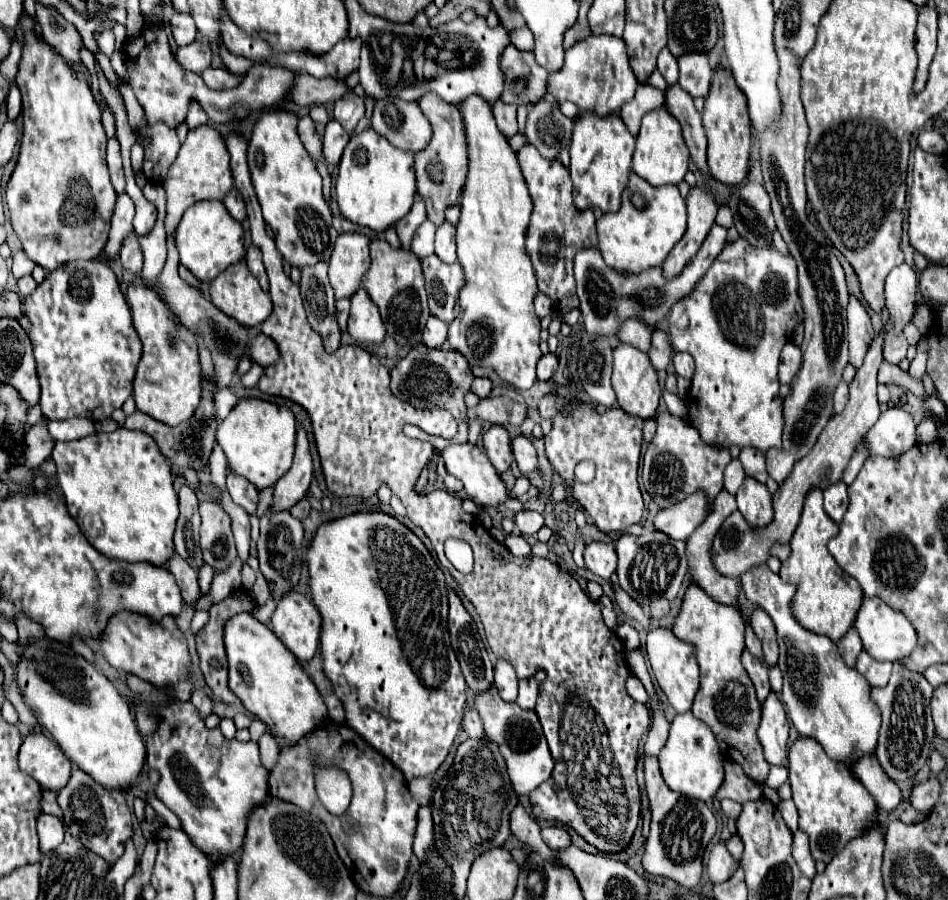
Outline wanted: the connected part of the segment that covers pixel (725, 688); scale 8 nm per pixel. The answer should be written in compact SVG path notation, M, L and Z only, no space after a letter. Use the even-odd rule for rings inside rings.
M689 582L683 604L673 624L673 634L679 640L693 642L697 648L697 662L701 668L701 688L693 702L693 714L703 720L715 734L721 752L735 760L743 772L763 784L769 774L769 762L757 738L757 724L761 718L761 704L755 688L741 666L741 652L745 648L745 620L735 604L721 604L713 600L701 586Z

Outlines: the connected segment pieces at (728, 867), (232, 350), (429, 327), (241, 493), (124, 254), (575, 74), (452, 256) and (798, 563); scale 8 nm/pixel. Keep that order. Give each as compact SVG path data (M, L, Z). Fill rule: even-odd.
M715 844L709 854L709 860L707 860L707 874L709 874L711 882L713 884L725 882L731 876L733 868L735 868L735 864L733 864L733 858L729 856L725 844Z
M167 236L167 250L169 250L169 256L167 256L167 264L159 276L159 286L163 286L161 294L165 296L165 302L175 310L175 314L181 318L181 322L195 334L203 340L205 348L211 352L213 356L213 364L215 364L215 376L217 376L217 386L223 390L223 388L229 388L233 376L237 374L237 366L241 362L243 356L249 356L249 342L253 340L253 332L239 324L235 318L227 316L225 312L221 312L211 300L207 300L199 288L195 286L189 286L187 282L183 282L177 274L177 266L179 266L179 254L177 254L177 248L175 248L175 242L173 242L173 236Z
M429 316L423 332L423 344L429 344L429 348L441 348L447 340L447 324L441 322L437 316Z
M227 470L227 490L229 490L235 504L243 506L249 514L255 512L257 488L253 488L253 484L249 480L237 476L233 470Z
M131 232L123 240L119 258L121 258L121 264L125 266L125 270L131 270L137 276L141 274L141 270L143 270L143 250L139 246L139 236L135 232Z
M609 34L589 36L577 44L573 44L565 52L565 64L559 72L549 74L547 78L547 92L557 102L573 102L581 110L591 110L601 116L619 112L621 104L633 100L639 80L631 68L629 54L625 48L625 40Z
M447 220L437 228L435 254L441 260L445 260L445 262L457 262L457 254L455 254L455 226L449 224Z
M811 488L805 498L801 520L791 538L791 556L781 566L781 578L785 582L797 584L795 614L799 614L801 602L799 620L803 622L803 626L817 634L825 634L833 642L837 642L853 626L853 620L863 602L863 590L857 580L851 580L851 576L847 576L837 566L837 562L827 550L827 542L839 534L839 526L825 514L821 496L821 488Z

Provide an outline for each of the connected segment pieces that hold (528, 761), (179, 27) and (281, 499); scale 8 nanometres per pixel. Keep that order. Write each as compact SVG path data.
M495 686L481 690L481 692L473 692L471 706L479 712L479 718L485 728L485 736L493 744L499 746L499 752L503 754L503 758L507 762L507 772L509 772L511 784L519 796L529 794L531 790L535 790L537 786L541 786L543 782L549 780L549 776L553 772L553 760L551 760L547 740L543 736L541 722L539 722L539 716L535 710L523 710L515 702L505 702L499 696Z
M177 12L171 18L171 28L173 28L173 38L179 46L187 46L195 42L197 36L197 28L195 28L195 20L189 14L181 14Z
M299 426L293 466L275 484L275 498L271 506L275 510L289 510L297 500L307 496L311 476L313 476L313 458L309 452L309 436L305 426Z

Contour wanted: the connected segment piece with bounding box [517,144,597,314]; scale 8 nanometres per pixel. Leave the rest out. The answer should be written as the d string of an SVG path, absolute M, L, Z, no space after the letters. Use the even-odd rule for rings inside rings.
M525 144L517 152L517 156L533 200L531 226L527 232L527 254L533 262L539 290L551 298L557 312L565 314L571 308L579 306L575 294L575 278L573 278L575 252L597 248L595 212L593 208L579 210L573 204L573 184L571 184L569 170L557 158L555 160L541 158L537 148L531 144Z

